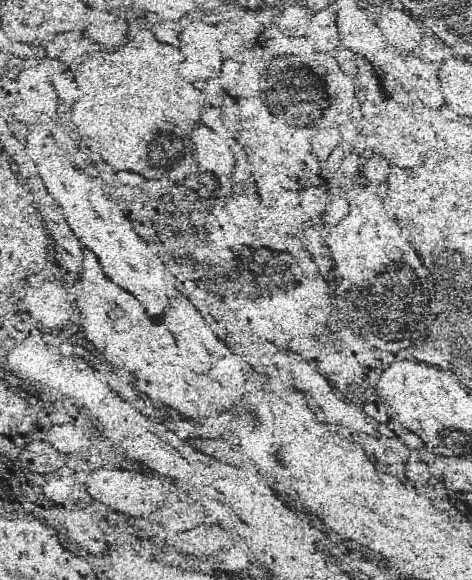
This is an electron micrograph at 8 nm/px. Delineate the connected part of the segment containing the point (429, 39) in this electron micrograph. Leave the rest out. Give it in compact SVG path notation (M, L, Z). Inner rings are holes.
M426 27L421 55L423 55L429 63L441 63L450 53L452 53L452 49L447 47L447 45L443 45L443 41Z

